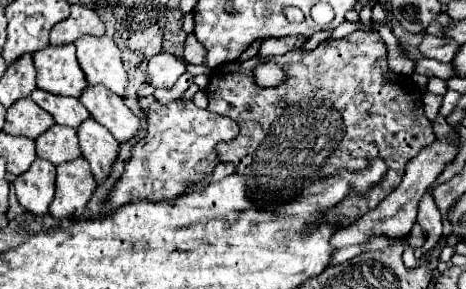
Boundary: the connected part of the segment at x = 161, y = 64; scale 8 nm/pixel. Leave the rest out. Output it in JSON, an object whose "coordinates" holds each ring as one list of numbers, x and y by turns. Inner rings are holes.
{"coordinates":[[156,54,148,64,150,84,154,88,172,88,174,82,186,72,186,62,174,54]]}

